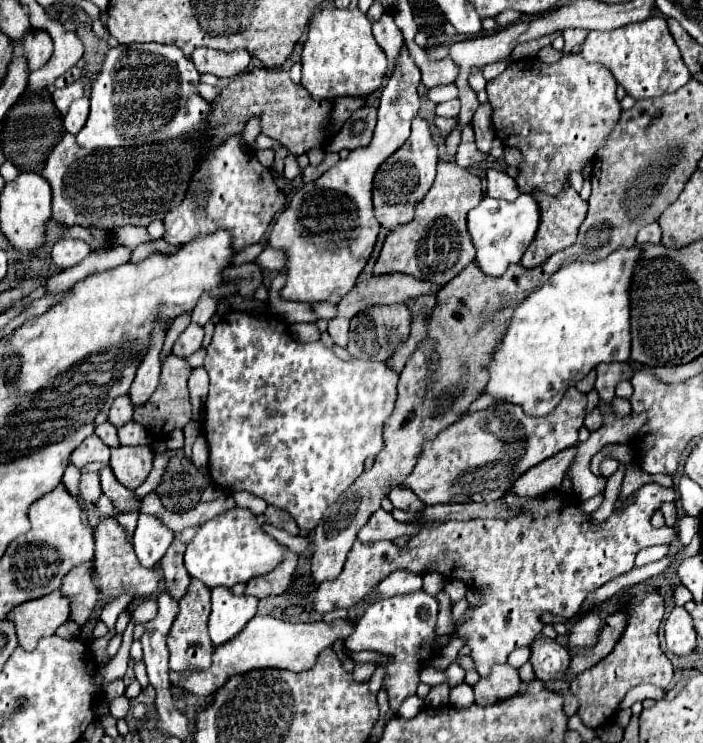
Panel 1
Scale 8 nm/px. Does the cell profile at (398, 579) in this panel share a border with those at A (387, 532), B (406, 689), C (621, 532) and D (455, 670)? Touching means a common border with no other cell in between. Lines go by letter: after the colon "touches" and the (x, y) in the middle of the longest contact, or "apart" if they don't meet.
A: apart
B: touches (397, 594)
C: touches (399, 569)
D: apart

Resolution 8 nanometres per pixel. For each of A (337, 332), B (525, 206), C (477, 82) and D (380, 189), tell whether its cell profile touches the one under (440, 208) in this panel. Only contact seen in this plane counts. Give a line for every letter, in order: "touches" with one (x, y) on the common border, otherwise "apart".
A: touches (409, 275)
B: touches (467, 228)
C: apart
D: touches (419, 202)

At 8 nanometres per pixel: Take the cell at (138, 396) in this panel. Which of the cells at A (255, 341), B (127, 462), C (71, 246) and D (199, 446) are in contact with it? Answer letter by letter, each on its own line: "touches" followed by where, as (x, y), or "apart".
A: apart
B: apart
C: apart
D: apart

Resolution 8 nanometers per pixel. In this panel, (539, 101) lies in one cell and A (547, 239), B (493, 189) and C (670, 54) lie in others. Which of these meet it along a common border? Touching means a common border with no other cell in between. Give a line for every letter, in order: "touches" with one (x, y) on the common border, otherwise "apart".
A: touches (548, 193)
B: touches (516, 186)
C: touches (600, 64)

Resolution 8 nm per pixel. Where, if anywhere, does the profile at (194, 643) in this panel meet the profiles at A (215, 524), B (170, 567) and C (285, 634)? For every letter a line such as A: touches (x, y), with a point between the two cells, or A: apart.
A: touches (202, 583)
B: touches (186, 591)
C: touches (196, 671)

